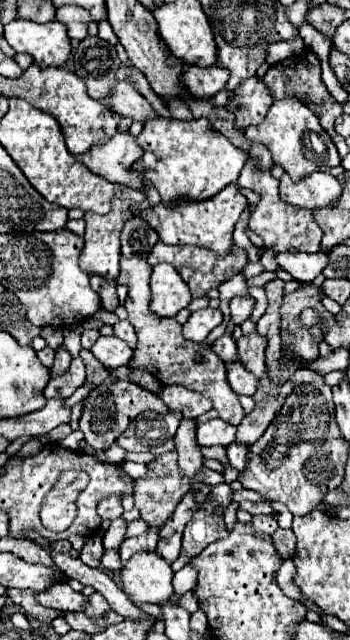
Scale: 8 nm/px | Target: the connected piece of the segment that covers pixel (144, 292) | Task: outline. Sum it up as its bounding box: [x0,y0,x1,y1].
[116,217,244,425]

